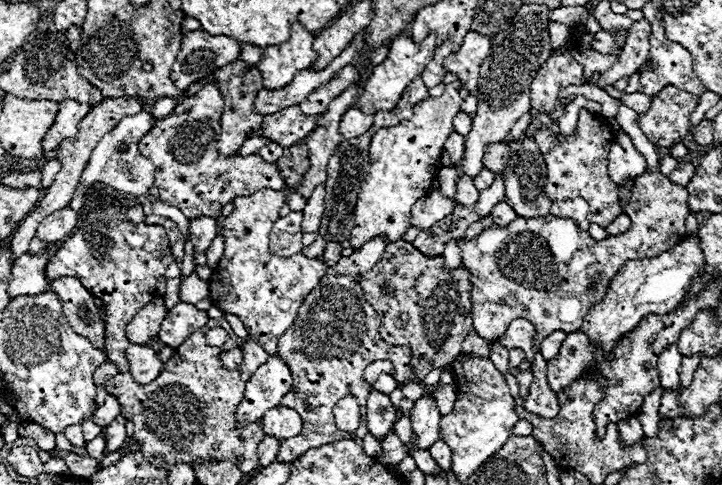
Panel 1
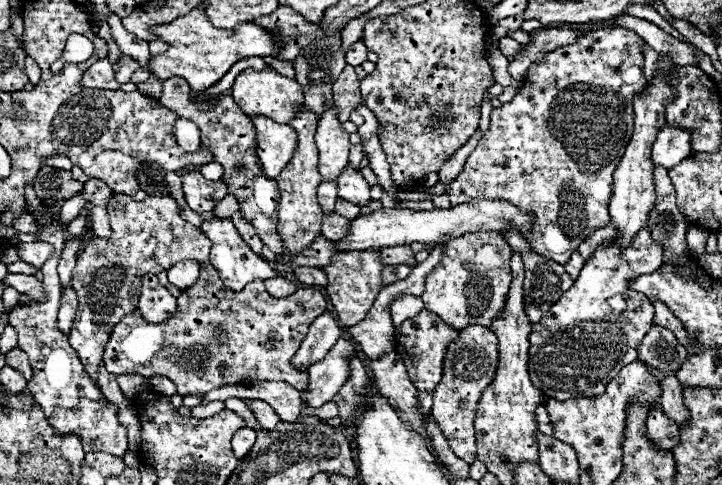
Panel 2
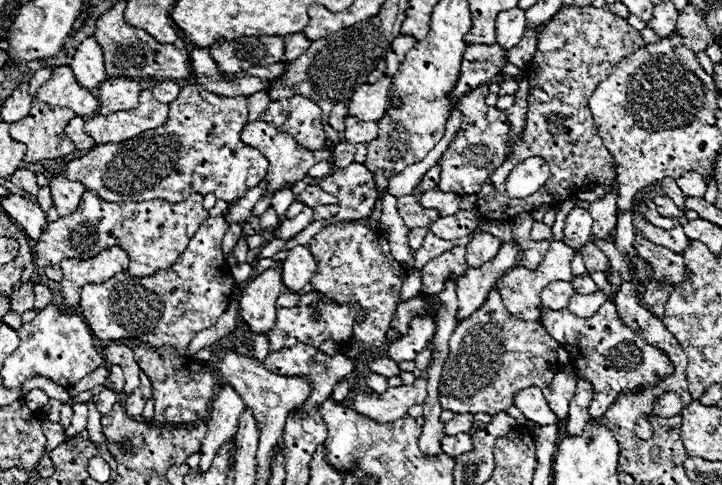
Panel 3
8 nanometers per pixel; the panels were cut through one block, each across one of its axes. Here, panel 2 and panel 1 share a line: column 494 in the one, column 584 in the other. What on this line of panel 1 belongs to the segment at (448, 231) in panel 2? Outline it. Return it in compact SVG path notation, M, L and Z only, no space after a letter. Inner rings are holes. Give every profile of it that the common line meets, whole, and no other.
M574 198L574 200L562 200L562 202L554 202L550 206L550 214L558 216L558 218L570 218L578 224L580 230L588 230L590 222L588 222L588 212L590 206L586 204L586 200L582 198Z

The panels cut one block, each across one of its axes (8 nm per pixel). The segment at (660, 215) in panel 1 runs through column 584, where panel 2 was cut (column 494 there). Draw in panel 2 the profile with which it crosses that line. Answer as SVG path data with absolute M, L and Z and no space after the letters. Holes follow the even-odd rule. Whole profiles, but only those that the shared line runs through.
M466 232L466 236L450 240L450 244L444 244L442 260L426 276L422 294L424 308L452 328L464 328L468 324L490 326L492 318L504 308L504 298L510 288L512 252L500 232Z

